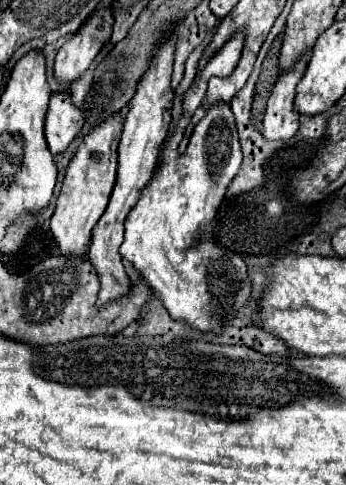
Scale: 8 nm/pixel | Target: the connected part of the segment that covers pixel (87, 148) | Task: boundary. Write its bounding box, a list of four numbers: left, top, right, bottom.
[51,113,123,255]

